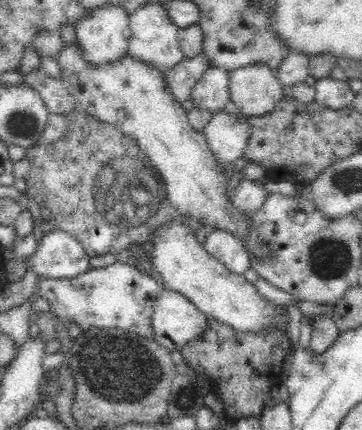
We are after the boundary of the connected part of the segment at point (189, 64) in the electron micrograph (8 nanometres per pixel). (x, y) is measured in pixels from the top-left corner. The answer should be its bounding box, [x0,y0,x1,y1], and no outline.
[164,53,210,104]

